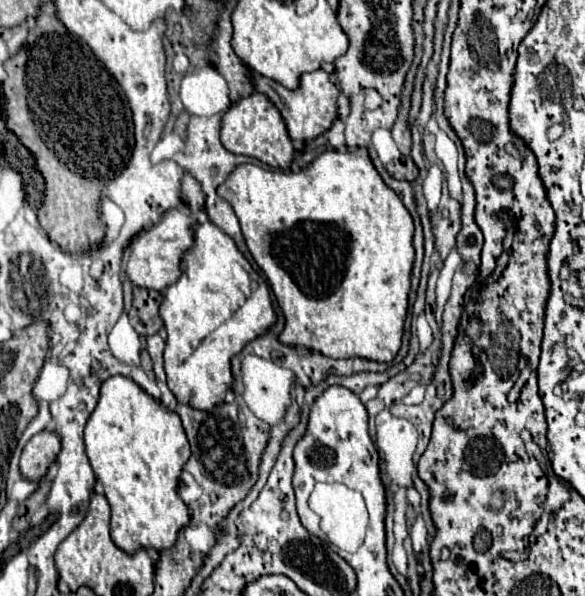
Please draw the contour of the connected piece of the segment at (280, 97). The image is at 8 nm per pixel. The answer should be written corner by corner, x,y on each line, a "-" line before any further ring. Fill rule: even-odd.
315,70
315,72
309,72
309,74
303,74
299,78
299,86
297,90
289,90
285,86
281,86
279,82
271,80
271,78
265,78
265,76
253,76
251,78
251,84
257,92
265,94
281,112
283,116
283,122
287,126
287,132
289,132
289,138
297,144
297,142
305,142
305,140
311,140
315,136
319,136
321,132
325,132
337,118
337,96
339,96
339,90
331,78
331,74
327,74
325,70

